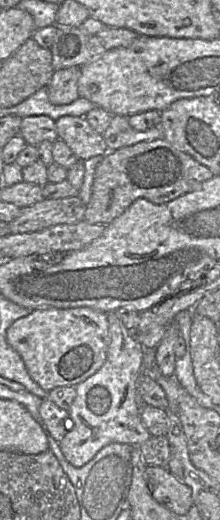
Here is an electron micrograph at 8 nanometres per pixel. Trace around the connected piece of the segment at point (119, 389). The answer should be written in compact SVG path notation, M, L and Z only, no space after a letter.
M114 312L107 313L110 343L103 366L75 386L76 397L68 411L72 428L58 442L65 459L74 467L87 464L106 445L124 443L140 446L151 434L141 418L144 406L139 395L143 377L144 348Z

